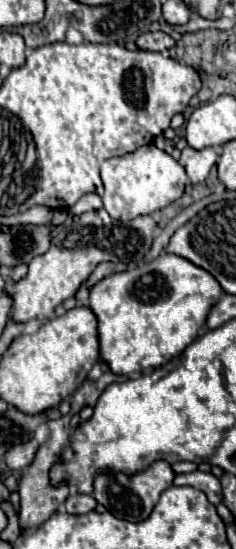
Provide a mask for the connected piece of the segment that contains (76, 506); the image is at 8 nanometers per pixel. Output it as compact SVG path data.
M68 495L66 499L66 513L72 513L72 515L84 515L84 513L90 513L94 511L96 507L96 499L92 495Z

